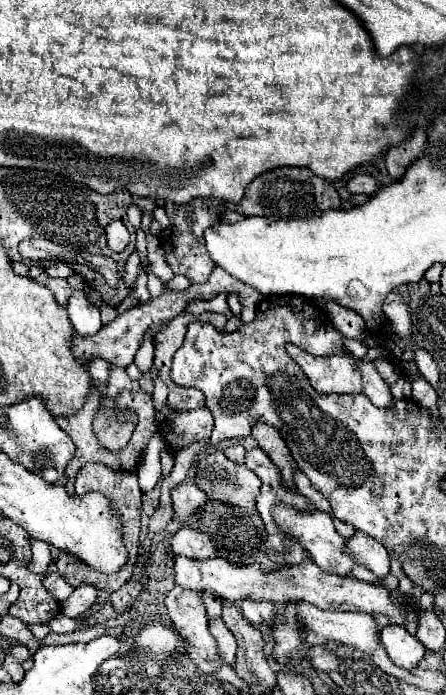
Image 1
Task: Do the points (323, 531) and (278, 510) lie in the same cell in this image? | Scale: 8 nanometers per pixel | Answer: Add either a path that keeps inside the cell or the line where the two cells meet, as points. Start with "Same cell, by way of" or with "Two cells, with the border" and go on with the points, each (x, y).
Same cell, by way of (301, 522)

